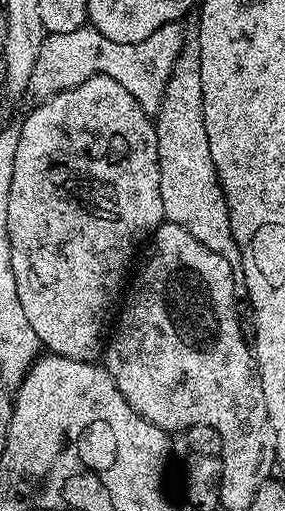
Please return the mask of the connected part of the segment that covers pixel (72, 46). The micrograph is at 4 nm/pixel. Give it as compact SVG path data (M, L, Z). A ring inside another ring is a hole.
M181 22L169 23L156 29L152 37L134 43L112 41L89 25L72 29L72 33L49 33L42 43L21 104L33 109L50 100L56 93L103 74L119 81L128 93L132 93L147 115L155 116L162 107L163 95L174 71L175 61L185 48L182 26Z

